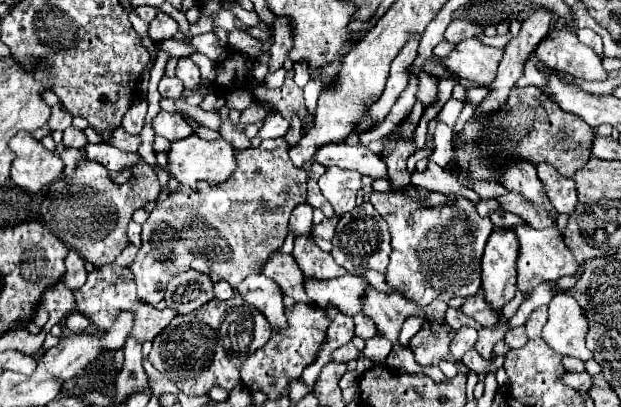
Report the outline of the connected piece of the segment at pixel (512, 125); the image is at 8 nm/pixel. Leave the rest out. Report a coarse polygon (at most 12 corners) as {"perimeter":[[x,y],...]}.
{"perimeter":[[538,87],[452,139],[468,179],[528,161],[574,177],[592,129]]}

